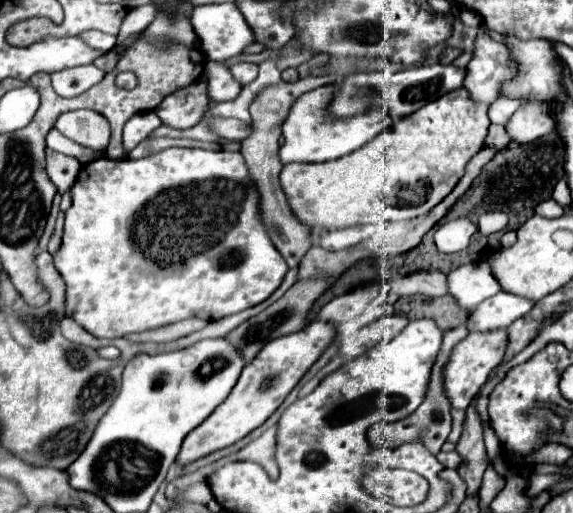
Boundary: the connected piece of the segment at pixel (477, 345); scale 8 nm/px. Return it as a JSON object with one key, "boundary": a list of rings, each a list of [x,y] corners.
{"boundary":[[[502,328],[490,332],[470,332],[466,340],[454,346],[452,358],[444,368],[444,386],[452,408],[468,408],[472,404],[480,388],[486,384],[490,372],[502,364],[504,352],[506,352],[506,330]]]}

